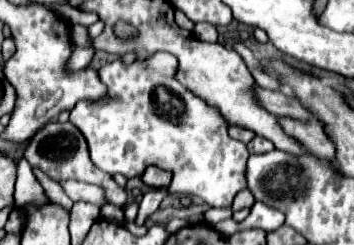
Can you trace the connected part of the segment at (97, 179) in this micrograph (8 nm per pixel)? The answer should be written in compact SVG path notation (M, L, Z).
M49 122L45 128L41 128L31 140L29 146L23 152L23 158L31 164L31 168L39 168L41 172L45 172L53 182L63 182L63 180L79 180L79 182L87 182L87 184L97 184L105 190L107 194L107 202L115 204L115 206L123 206L127 200L127 194L121 186L117 186L113 182L113 178L105 172L101 172L97 166L93 166L91 158L89 158L89 150L87 150L87 142L83 138L83 134L71 124L59 124L59 122Z

